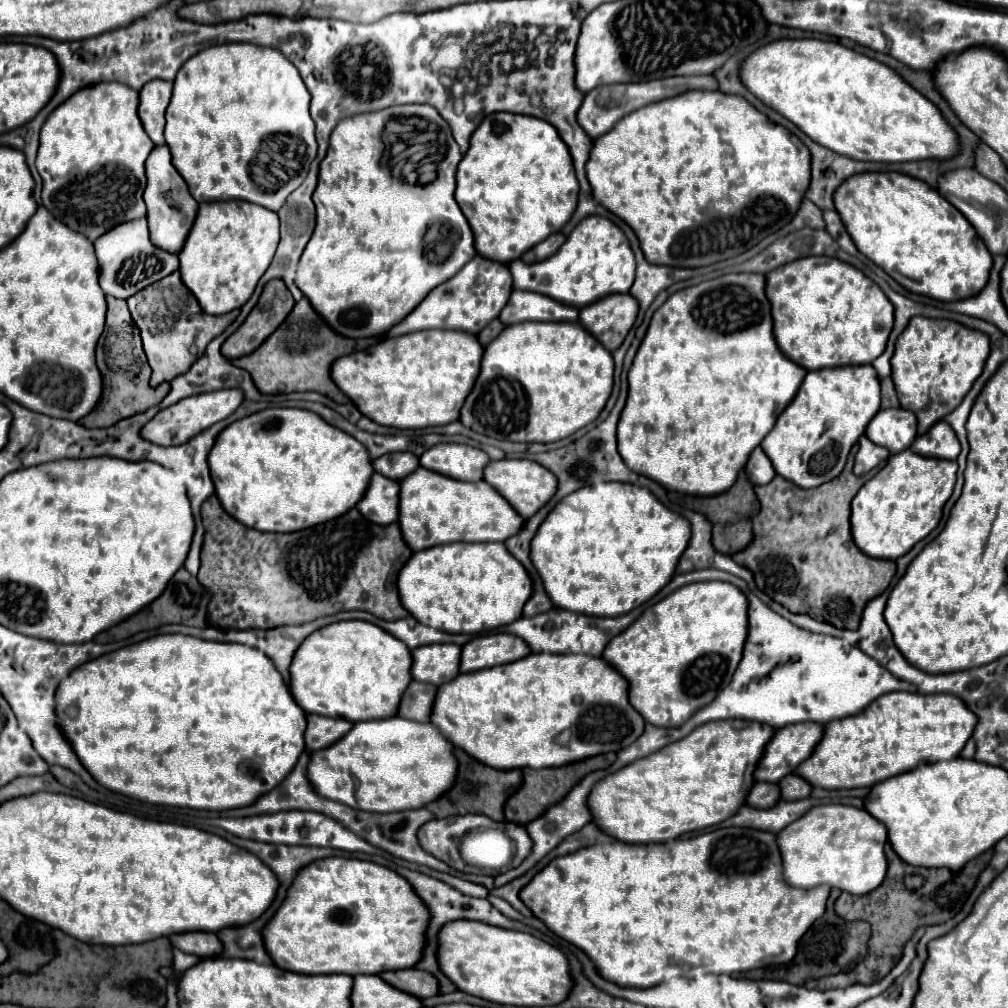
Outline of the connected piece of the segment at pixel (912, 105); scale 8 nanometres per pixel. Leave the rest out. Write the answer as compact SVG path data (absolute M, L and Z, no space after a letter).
M778 39L754 53L750 53L738 71L742 85L758 97L764 105L792 121L812 141L828 147L840 155L848 155L858 161L882 161L904 163L920 161L926 157L948 159L958 151L958 135L946 123L942 113L912 89L894 69L884 63L860 55L836 41L822 39Z

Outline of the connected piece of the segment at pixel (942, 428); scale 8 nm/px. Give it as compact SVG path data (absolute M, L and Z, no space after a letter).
M946 421L936 423L926 435L920 435L914 439L912 451L918 455L928 455L928 457L938 457L938 459L956 459L960 453L960 443L956 439L956 433L952 427L948 427Z

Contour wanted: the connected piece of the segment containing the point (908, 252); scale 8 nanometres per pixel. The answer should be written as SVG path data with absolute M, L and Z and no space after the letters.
M860 173L846 179L834 195L836 211L856 243L858 251L882 267L892 279L912 293L928 295L940 301L954 301L966 295L976 295L988 281L992 269L992 255L986 249L984 241L976 235L974 227L952 207L946 199L938 195L936 189L926 185L920 179L914 179L904 173Z

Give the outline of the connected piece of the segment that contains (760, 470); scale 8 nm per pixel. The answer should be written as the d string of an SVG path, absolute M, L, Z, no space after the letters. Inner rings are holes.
M756 447L750 457L748 457L748 463L746 463L746 473L748 473L748 479L754 483L754 485L766 485L774 479L774 467L770 463L770 459L766 457L766 453L762 451L762 447Z

